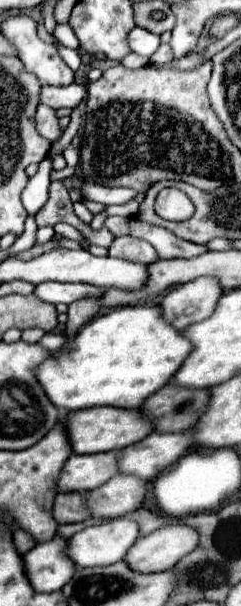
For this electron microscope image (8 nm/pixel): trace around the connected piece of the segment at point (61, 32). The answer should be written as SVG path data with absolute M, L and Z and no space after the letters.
M58 24L54 29L54 36L60 43L71 49L78 49L79 42L72 28L68 24Z

